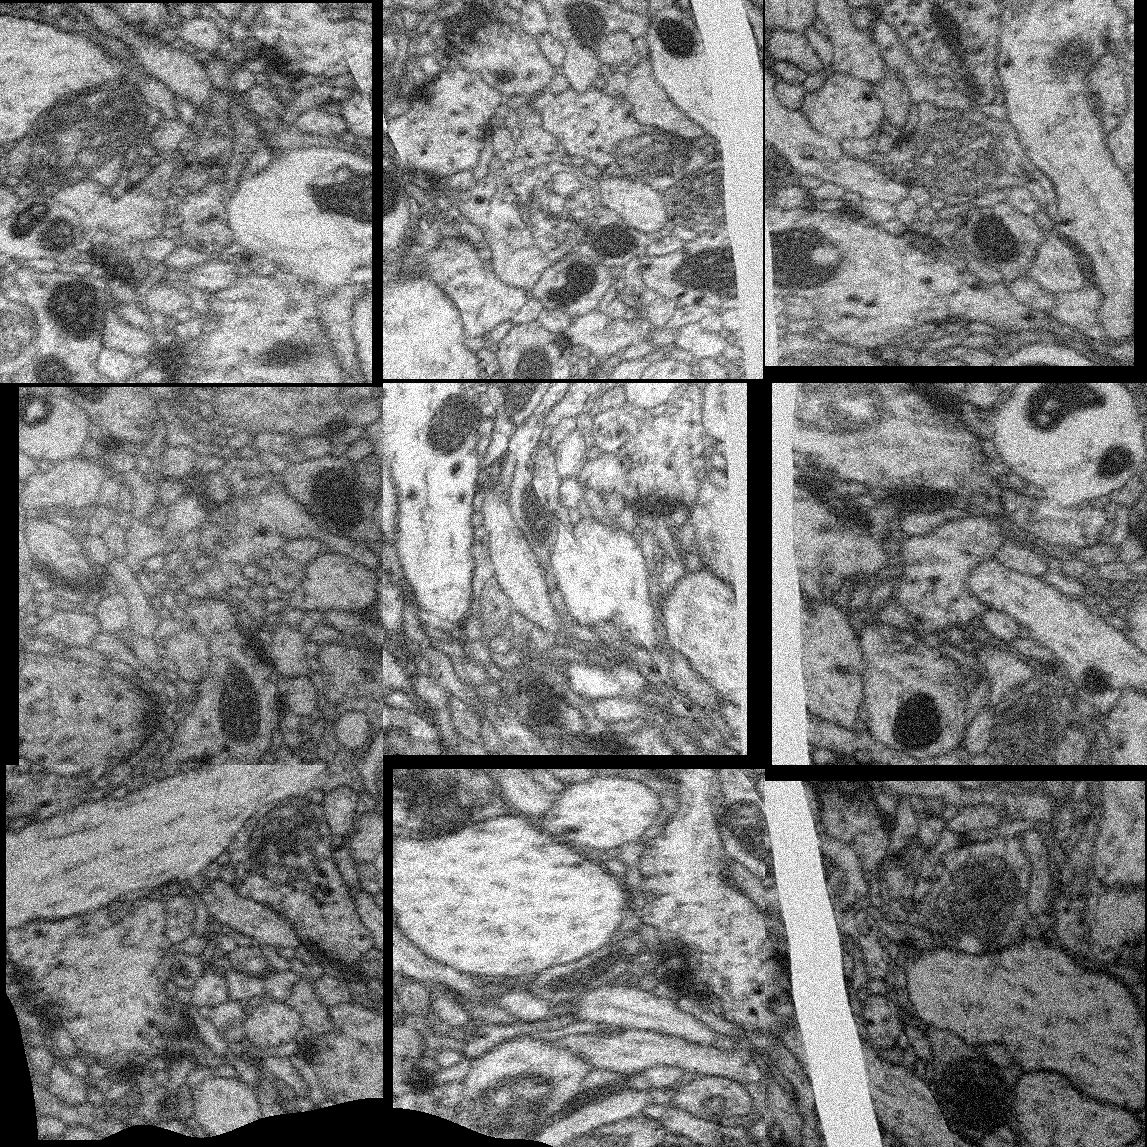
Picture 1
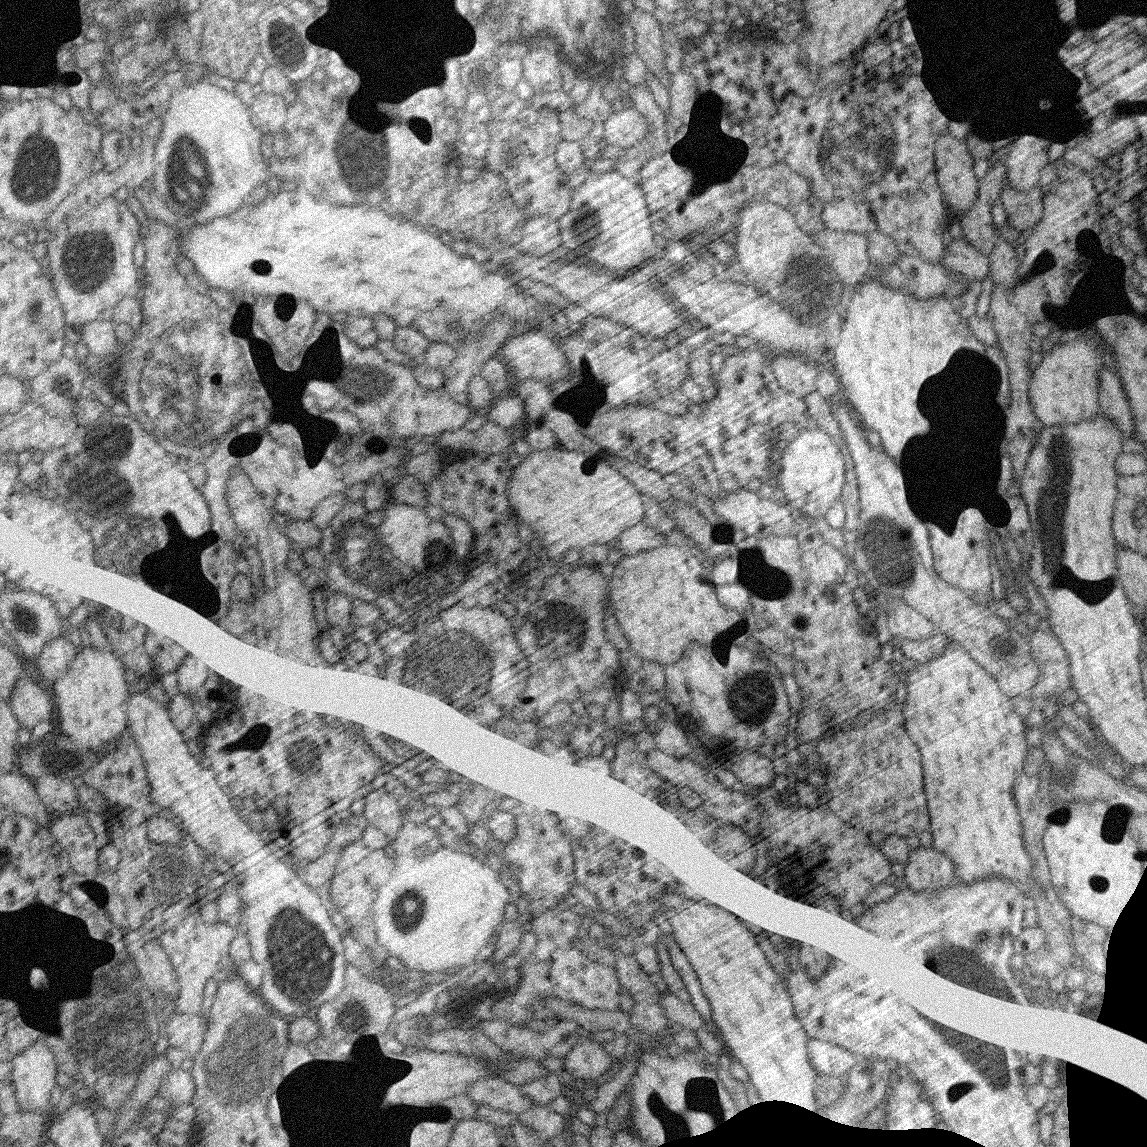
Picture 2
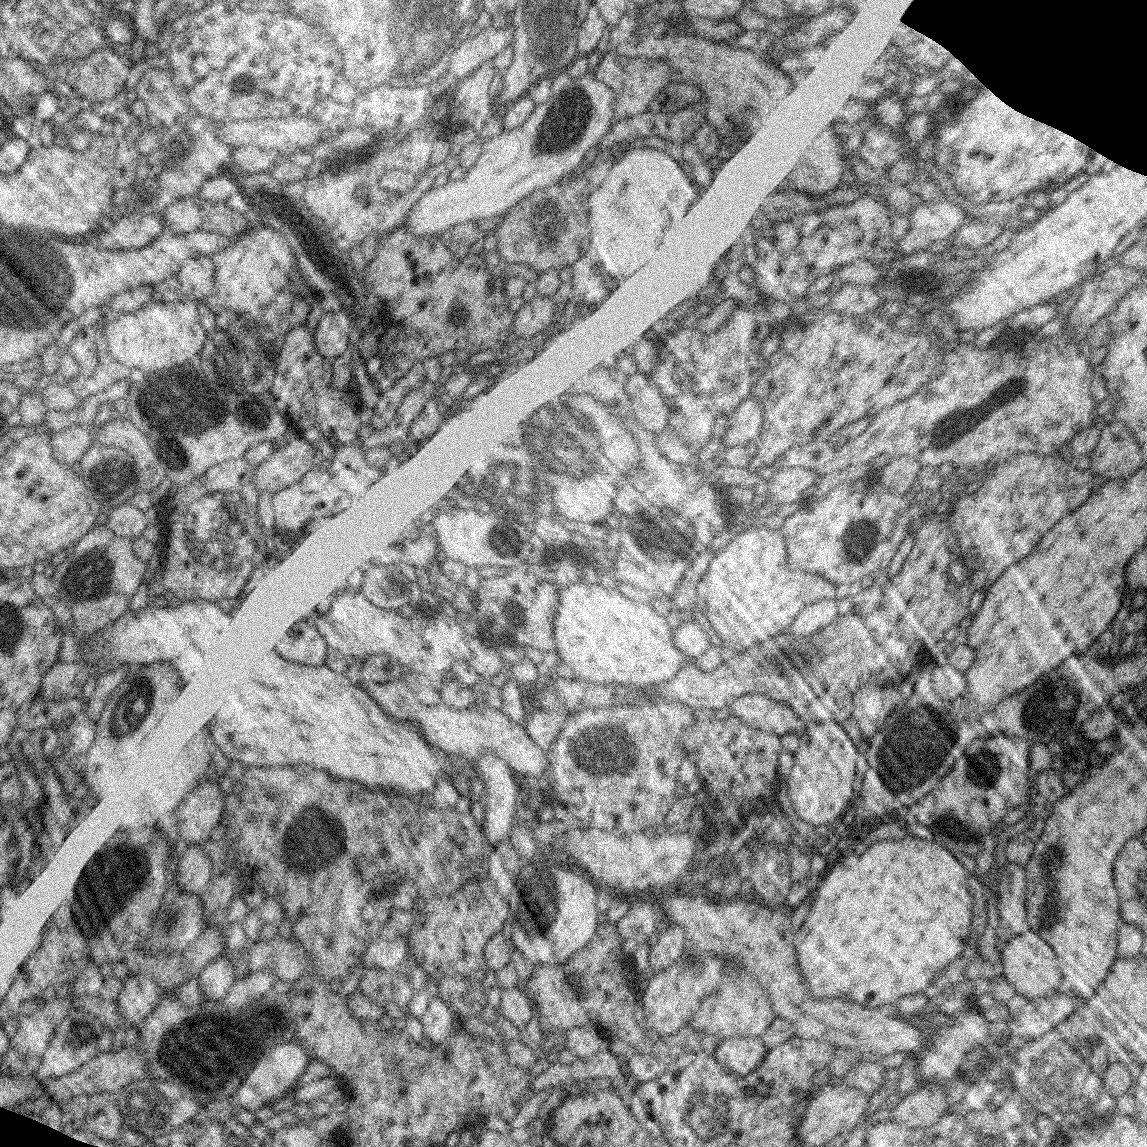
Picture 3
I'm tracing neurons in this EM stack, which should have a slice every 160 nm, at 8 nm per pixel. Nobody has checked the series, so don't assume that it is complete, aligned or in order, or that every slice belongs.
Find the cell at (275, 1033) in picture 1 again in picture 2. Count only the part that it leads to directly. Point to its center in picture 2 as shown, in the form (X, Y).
(1024, 162)

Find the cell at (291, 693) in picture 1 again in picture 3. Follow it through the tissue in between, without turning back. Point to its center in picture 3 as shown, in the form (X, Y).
(580, 1042)

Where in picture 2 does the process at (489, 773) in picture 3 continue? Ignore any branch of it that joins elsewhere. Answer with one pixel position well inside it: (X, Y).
(470, 357)

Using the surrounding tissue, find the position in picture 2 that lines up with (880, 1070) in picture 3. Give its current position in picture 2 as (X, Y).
(974, 249)

